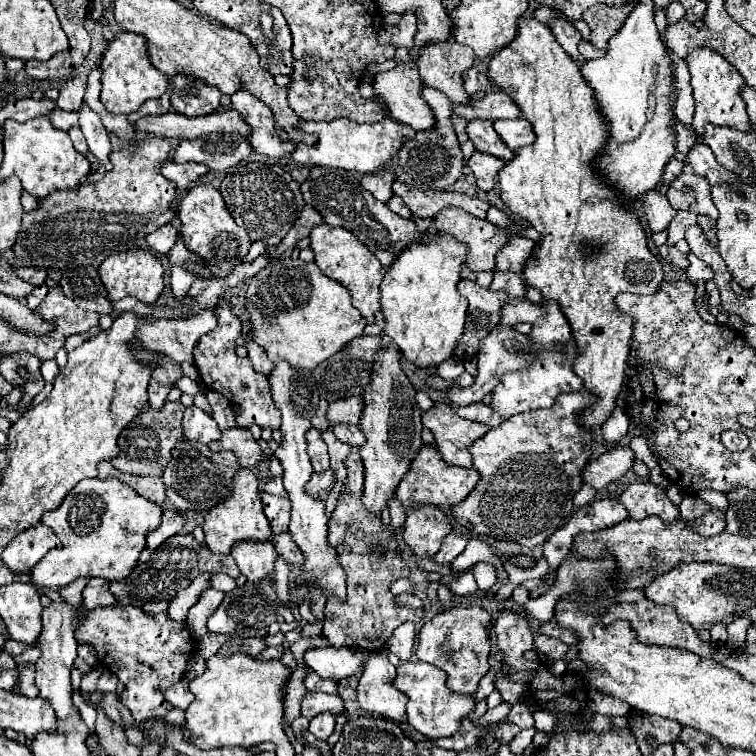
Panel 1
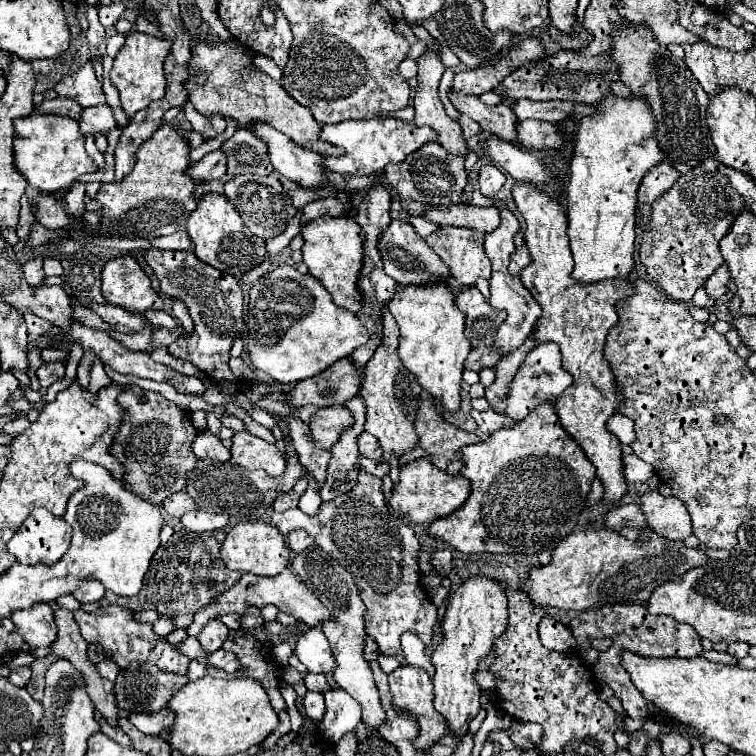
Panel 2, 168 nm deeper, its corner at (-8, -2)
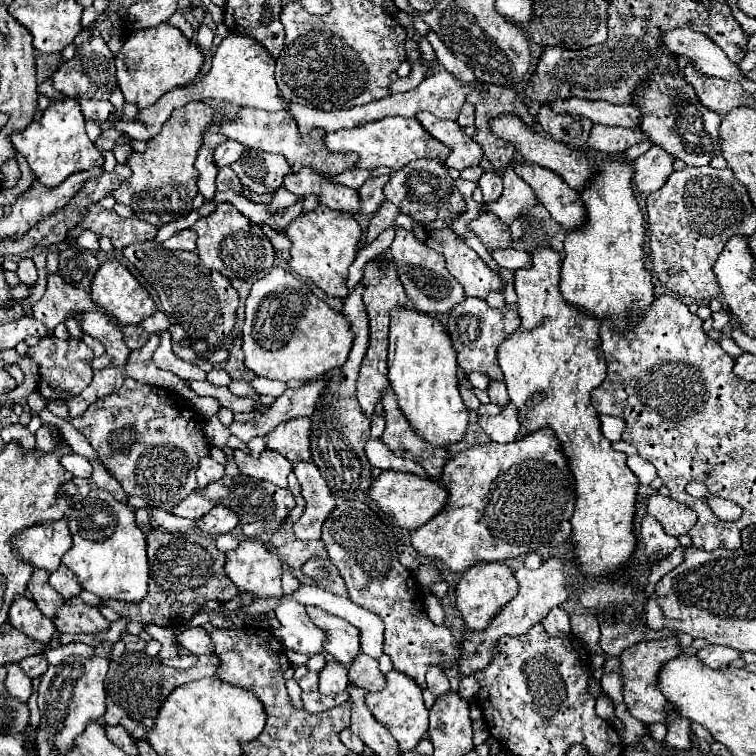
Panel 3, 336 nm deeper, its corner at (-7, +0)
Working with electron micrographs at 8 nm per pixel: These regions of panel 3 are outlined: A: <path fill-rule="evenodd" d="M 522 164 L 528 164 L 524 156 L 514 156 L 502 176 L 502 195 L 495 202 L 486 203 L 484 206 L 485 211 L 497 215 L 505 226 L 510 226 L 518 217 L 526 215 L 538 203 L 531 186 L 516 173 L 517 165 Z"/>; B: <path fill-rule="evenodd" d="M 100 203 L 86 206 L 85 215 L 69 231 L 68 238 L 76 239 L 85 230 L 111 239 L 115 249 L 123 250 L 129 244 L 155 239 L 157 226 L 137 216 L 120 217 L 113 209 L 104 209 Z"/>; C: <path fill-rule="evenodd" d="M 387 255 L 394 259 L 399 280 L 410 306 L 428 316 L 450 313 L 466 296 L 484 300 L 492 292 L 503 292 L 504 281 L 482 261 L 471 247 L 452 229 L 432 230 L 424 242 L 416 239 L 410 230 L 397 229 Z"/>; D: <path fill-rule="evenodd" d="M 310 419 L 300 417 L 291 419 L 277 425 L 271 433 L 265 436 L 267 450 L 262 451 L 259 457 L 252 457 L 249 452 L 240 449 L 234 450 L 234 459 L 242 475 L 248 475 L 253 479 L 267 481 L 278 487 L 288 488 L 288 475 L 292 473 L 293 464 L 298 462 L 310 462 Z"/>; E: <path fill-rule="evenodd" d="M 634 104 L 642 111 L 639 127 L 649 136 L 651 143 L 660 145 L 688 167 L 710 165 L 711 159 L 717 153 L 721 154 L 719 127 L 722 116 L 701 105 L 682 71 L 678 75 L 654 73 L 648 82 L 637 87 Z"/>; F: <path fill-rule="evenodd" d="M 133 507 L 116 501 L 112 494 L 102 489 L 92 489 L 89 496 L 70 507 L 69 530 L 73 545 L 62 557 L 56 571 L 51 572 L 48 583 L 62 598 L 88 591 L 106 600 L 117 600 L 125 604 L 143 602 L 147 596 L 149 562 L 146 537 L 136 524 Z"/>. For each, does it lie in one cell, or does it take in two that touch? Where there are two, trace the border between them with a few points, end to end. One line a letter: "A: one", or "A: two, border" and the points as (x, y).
A: one
B: one
C: two, border (424, 241), (444, 258), (446, 269), (461, 286), (466, 295)
D: two, border (267, 450), (276, 450), (292, 464)
E: one
F: two, border (62, 561), (75, 575), (77, 583), (82, 590)

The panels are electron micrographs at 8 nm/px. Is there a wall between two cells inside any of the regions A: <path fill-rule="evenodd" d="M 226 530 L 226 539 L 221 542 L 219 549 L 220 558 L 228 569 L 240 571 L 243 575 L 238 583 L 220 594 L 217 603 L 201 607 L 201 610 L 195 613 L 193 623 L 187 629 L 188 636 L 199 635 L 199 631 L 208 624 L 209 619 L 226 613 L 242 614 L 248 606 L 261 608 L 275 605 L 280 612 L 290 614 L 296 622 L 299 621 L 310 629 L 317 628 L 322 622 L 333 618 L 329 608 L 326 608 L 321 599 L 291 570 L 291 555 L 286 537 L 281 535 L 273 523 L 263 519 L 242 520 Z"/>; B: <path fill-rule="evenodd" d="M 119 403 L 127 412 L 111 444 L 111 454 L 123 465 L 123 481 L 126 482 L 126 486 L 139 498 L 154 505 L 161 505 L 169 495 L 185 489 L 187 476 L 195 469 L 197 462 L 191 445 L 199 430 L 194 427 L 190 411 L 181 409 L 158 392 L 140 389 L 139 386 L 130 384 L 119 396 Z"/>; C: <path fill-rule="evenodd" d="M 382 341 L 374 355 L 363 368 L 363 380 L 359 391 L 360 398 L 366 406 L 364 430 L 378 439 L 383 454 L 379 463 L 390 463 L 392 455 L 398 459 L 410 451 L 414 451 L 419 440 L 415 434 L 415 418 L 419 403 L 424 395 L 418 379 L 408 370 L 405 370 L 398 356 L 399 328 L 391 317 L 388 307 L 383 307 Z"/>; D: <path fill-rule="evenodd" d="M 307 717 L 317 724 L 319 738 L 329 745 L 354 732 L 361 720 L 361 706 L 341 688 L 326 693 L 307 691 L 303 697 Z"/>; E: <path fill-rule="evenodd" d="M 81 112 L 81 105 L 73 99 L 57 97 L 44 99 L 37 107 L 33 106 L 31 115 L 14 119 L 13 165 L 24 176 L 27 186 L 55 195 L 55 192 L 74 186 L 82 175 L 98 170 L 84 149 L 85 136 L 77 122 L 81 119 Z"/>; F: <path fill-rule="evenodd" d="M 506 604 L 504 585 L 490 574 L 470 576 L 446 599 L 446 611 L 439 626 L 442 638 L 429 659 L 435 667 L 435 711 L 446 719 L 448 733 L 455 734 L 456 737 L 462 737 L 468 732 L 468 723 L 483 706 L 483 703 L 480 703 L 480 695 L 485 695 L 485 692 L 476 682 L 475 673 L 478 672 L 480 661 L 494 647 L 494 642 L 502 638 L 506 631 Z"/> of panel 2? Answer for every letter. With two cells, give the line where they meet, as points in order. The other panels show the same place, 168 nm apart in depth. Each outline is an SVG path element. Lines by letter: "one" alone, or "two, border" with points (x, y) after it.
A: two, border (289, 566), (287, 565), (279, 573), (273, 575), (260, 575), (250, 572), (243, 574)
B: one
C: one
D: two, border (324, 694), (323, 717), (317, 724)
E: two, border (32, 114), (61, 114), (76, 120)
F: one

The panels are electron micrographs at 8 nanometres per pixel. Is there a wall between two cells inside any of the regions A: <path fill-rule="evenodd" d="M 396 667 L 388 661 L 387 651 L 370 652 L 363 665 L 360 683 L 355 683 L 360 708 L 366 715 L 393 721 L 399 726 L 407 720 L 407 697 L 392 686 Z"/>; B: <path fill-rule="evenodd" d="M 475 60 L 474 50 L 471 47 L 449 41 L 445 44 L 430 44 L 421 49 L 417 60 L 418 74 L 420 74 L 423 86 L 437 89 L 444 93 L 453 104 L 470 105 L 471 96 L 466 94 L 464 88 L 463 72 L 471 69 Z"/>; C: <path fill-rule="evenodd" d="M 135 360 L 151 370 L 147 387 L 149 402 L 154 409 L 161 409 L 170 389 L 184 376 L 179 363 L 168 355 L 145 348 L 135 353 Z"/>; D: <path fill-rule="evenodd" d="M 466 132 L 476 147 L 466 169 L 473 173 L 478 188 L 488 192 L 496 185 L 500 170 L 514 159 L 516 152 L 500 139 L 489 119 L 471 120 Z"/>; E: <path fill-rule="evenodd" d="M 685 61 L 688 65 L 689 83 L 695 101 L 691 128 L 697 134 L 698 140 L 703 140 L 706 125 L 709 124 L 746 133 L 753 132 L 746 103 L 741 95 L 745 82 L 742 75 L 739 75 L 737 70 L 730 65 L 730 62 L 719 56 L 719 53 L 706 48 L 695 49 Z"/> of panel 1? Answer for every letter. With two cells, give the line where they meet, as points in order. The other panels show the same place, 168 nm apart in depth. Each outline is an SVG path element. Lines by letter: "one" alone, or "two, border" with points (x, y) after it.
A: one
B: one
C: one
D: two, border (475, 151), (486, 152), (500, 157), (505, 162)
E: one

